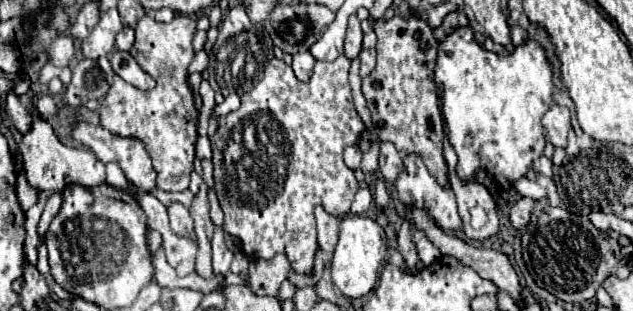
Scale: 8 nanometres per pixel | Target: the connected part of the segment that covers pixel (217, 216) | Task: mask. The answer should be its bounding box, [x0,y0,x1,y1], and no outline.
[208,190,224,226]

